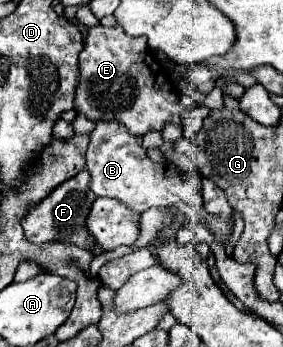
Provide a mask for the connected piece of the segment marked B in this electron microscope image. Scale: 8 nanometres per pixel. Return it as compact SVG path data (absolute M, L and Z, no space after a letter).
M117 120L95 122L95 130L91 132L91 142L87 148L85 170L89 170L91 174L91 190L97 196L115 198L123 202L125 206L139 210L141 214L153 206L171 206L175 210L181 210L185 216L195 218L201 224L205 224L213 234L221 238L223 244L229 240L231 232L227 228L227 222L223 218L215 218L205 212L203 196L201 196L201 182L185 180L183 176L179 176L179 172L171 164L153 162L147 156L141 140L129 134L129 130Z

